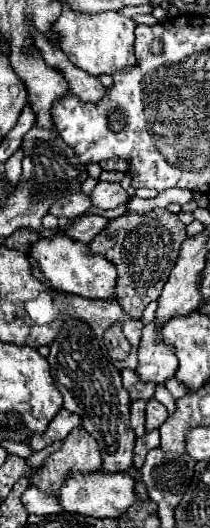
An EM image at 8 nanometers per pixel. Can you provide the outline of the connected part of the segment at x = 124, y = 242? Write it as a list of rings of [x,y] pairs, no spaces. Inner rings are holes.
[[[155,208],[149,214],[125,214],[111,220],[103,234],[97,234],[89,248],[99,252],[117,268],[117,286],[115,298],[121,306],[147,306],[155,302],[161,294],[163,284],[179,256],[179,248],[185,234],[185,224],[177,214],[171,214],[167,208]]]

